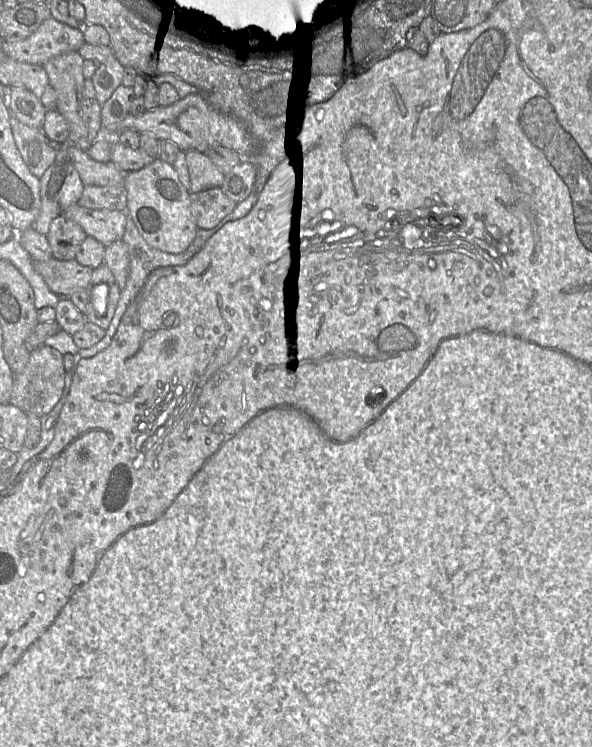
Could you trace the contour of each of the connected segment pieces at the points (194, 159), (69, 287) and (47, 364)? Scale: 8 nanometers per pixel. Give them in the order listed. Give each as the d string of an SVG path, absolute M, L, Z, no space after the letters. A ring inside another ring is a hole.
M186 151L186 161L191 179L190 193L222 186L225 175L205 153Z
M50 258L47 261L34 260L35 270L43 277L49 288L60 298L69 297L77 289L88 289L93 268L74 260Z
M42 344L30 352L29 361L23 371L14 375L9 403L28 416L35 415L40 418L49 413L60 400L65 387L65 376L63 355L57 349Z

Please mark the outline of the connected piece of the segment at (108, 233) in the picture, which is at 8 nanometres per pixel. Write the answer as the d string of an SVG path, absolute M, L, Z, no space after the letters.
M79 203L70 206L61 215L72 219L88 236L94 237L105 246L123 238L128 219L124 211L88 209Z

